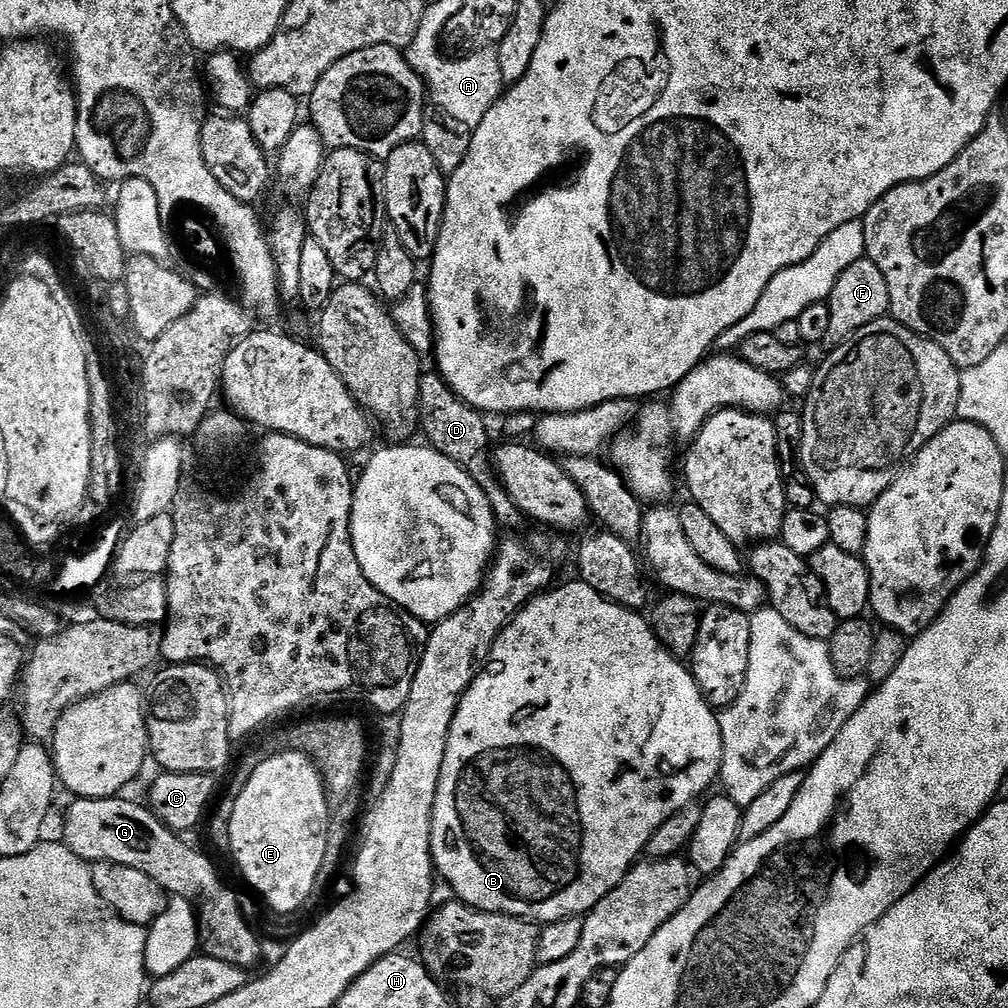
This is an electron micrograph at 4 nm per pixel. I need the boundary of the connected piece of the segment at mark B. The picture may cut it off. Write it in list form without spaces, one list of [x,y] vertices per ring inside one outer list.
[[[579,582],[555,588],[545,590],[535,596],[509,620],[507,626],[500,632],[500,637],[492,643],[492,651],[489,652],[484,667],[473,678],[471,686],[466,689],[464,697],[460,699],[460,704],[454,714],[454,722],[450,726],[450,734],[446,742],[446,758],[442,762],[438,794],[432,811],[432,863],[435,871],[439,875],[441,872],[445,882],[456,891],[453,892],[455,899],[483,912],[502,912],[505,916],[522,916],[525,920],[533,921],[541,926],[553,924],[562,918],[584,916],[591,912],[594,906],[598,906],[598,902],[602,902],[602,898],[606,898],[606,894],[610,894],[610,890],[614,890],[614,886],[618,886],[618,882],[622,882],[622,878],[632,869],[632,865],[641,859],[654,830],[658,830],[658,826],[662,826],[662,822],[666,822],[666,818],[670,818],[670,814],[682,810],[682,806],[699,801],[709,791],[707,788],[712,783],[714,785],[717,783],[722,766],[722,750],[724,749],[717,713],[712,705],[706,703],[704,696],[698,690],[696,679],[692,676],[689,665],[681,662],[662,646],[662,642],[656,637],[656,631],[653,630],[651,623],[645,617],[643,620],[640,617],[643,615],[639,611],[610,602],[602,594],[598,594],[598,590]]]

